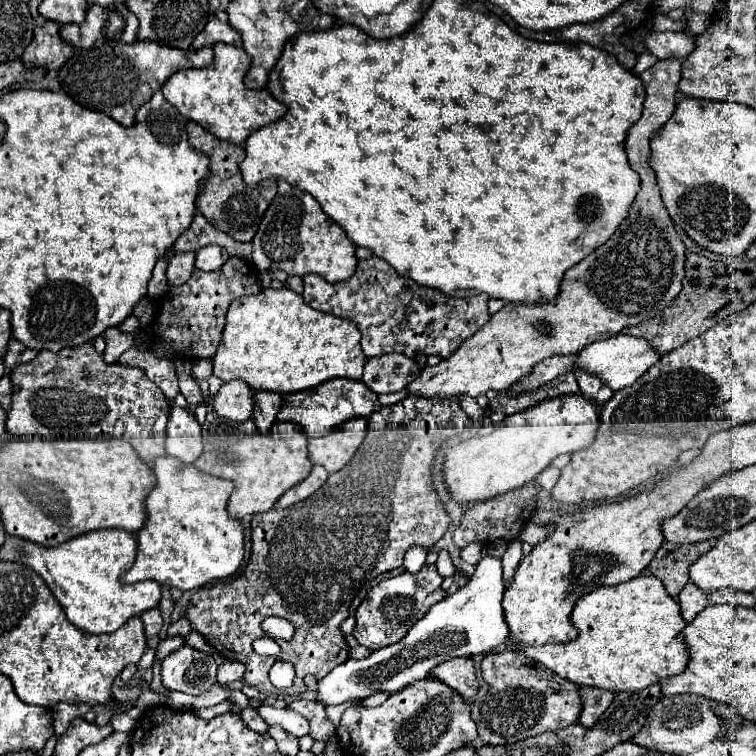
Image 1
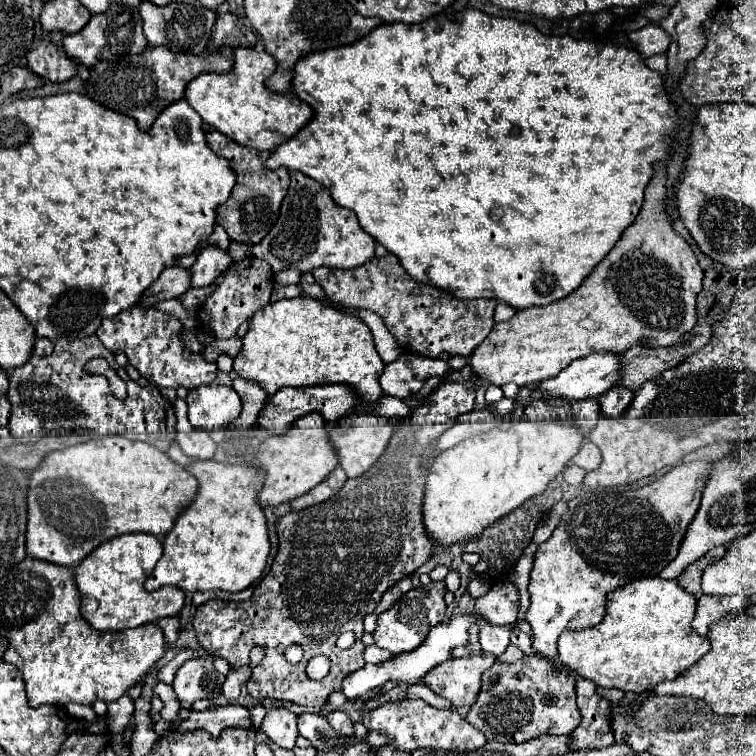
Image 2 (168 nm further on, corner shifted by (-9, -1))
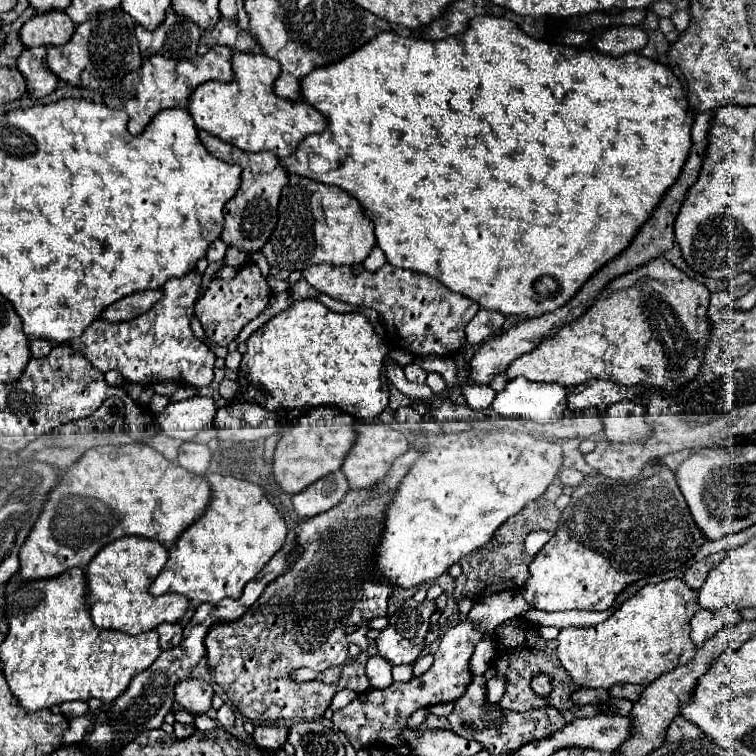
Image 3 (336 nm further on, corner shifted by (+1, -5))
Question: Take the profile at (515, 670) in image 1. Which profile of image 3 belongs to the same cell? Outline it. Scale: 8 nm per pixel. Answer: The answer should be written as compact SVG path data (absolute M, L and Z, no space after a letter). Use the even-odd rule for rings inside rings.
M482 676L474 678L468 684L464 696L454 702L454 710L448 716L448 722L458 736L474 738L490 754L502 754L502 752L518 750L522 744L528 744L532 740L542 740L566 724L566 720L560 716L560 712L552 706L528 710L528 712L510 712L510 710L498 708L498 704L486 704L484 684L486 684L486 680Z

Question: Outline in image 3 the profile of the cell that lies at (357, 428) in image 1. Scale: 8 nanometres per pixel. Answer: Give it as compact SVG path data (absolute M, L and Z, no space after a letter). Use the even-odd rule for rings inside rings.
M360 422L358 424L358 440L354 444L354 448L348 452L344 464L342 464L342 472L346 474L350 488L352 490L362 490L362 488L370 488L374 486L378 480L382 480L382 476L386 476L390 464L402 456L408 450L408 440L402 432L396 432L392 428L388 428L386 424L380 422Z

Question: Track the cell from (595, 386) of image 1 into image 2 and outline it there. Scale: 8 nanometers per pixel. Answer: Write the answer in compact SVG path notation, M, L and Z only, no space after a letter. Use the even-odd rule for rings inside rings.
M608 390L598 396L600 410L608 418L620 416L626 410L626 406L630 404L630 400L632 400L632 392L628 392L628 390Z

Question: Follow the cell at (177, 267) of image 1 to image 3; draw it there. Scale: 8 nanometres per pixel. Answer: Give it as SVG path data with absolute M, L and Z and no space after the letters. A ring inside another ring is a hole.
M144 290L144 292L136 292L130 294L114 304L110 304L110 308L106 308L102 312L102 320L110 320L110 322L122 322L122 320L132 320L142 316L150 306L156 304L156 300L160 300L162 290Z

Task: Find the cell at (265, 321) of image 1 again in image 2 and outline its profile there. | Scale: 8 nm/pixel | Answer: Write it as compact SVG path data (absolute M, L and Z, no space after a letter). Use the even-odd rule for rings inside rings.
M310 296L276 300L258 310L242 338L240 352L234 356L234 372L260 384L270 396L286 386L346 384L364 400L374 402L382 396L378 384L382 370L384 362L374 348L368 326L358 316L340 312Z

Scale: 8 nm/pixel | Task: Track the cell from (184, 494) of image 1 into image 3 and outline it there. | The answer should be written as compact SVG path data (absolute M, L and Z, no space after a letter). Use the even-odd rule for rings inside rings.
M210 474L208 482L212 484L212 502L204 516L168 548L170 558L150 586L152 596L174 592L188 596L192 604L218 604L224 598L238 600L244 586L286 542L286 522L258 484L222 474Z

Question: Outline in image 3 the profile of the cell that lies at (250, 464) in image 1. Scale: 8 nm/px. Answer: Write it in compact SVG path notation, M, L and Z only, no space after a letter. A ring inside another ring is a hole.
M334 406L314 407L292 424L300 426L288 426L274 452L274 476L288 494L296 494L318 478L340 470L346 454L356 442L356 418Z

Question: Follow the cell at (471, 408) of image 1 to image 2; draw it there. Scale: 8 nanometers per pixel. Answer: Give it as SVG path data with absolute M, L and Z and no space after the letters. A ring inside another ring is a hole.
M402 354L398 360L386 364L386 368L380 376L380 386L382 386L384 394L404 400L404 398L412 396L414 392L418 392L430 376L448 380L448 376L450 376L448 362L444 362L440 358Z

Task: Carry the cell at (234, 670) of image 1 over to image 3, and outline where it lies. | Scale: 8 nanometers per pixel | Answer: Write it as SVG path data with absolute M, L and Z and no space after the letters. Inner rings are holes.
M224 704L224 706L218 710L218 722L222 724L222 728L224 728L224 730L230 730L230 728L234 728L234 726L236 726L236 724L234 724L234 720L236 720L236 718L234 718L234 714L232 714L230 706L226 706L226 704Z

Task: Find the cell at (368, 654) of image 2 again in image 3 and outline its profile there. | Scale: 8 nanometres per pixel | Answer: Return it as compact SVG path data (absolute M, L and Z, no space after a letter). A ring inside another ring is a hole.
M372 656L366 664L366 674L370 678L372 688L386 688L392 680L392 666L382 656Z

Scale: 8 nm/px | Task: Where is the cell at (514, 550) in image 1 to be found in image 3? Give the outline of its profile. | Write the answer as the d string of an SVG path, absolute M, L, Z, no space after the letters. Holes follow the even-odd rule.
M460 622L452 626L440 640L440 646L434 654L434 662L430 670L418 678L412 678L410 682L394 682L388 688L382 690L366 690L356 696L354 702L344 706L342 710L334 712L334 726L344 732L350 740L350 744L360 750L360 748L400 748L404 746L402 740L402 728L406 728L408 716L418 710L418 708L428 708L434 704L444 704L444 702L456 702L466 686L472 682L468 660L472 656L474 644L482 638L482 634L476 630L474 622Z

